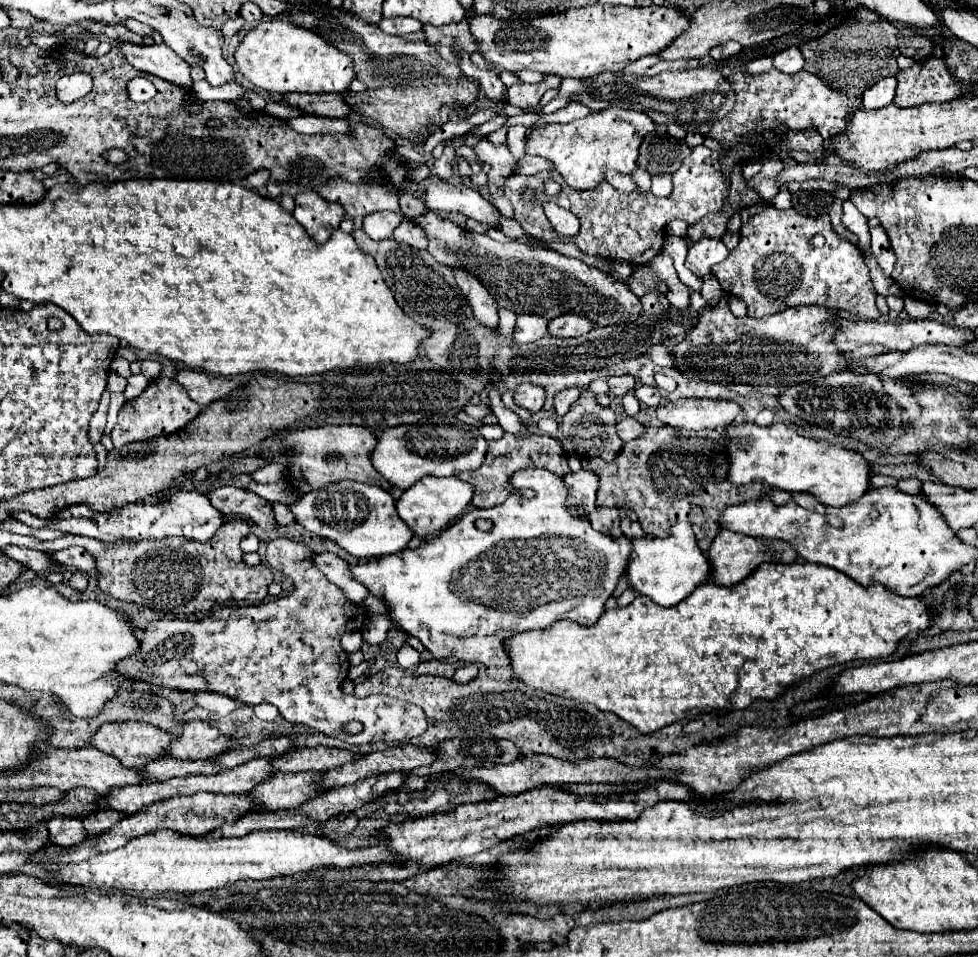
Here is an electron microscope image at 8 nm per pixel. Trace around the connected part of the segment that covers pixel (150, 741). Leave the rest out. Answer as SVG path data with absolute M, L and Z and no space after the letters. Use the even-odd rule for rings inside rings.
M113 722L113 724L103 724L91 738L91 746L119 758L123 766L131 768L143 768L147 762L153 762L169 752L169 744L175 740L173 734L159 730L151 724L145 722Z

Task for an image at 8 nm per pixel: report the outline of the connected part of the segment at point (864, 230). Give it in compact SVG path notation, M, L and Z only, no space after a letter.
M851 200L843 202L843 226L851 232L857 234L859 242L857 246L863 252L869 252L869 226L867 226L867 218L853 206Z

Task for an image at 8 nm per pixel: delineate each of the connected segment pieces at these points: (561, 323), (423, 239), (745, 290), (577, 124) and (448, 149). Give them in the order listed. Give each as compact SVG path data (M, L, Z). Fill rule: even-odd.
M563 314L549 322L549 334L557 338L575 338L587 334L595 324L589 318L577 314Z
M407 218L397 226L397 230L393 232L393 238L413 248L427 248L427 242L429 242L423 228L415 220L407 220Z
M757 204L753 208L741 210L741 240L737 248L733 248L721 264L713 266L713 276L719 280L721 288L727 290L731 296L743 300L747 304L747 316L751 318L763 318L769 314L777 314L785 308L793 306L827 306L831 310L843 310L843 312L855 312L855 318L859 320L877 320L879 310L875 306L877 292L873 288L873 282L869 278L869 268L865 266L863 254L857 246L853 246L849 240L841 238L829 222L829 216L821 218L807 218L801 216L795 210L779 210L771 204ZM813 234L825 236L825 244L821 248L811 248L809 238Z
M609 106L569 124L547 124L531 130L527 136L527 154L549 158L571 188L591 190L605 178L607 170L631 174L637 166L635 160L643 138L655 130L657 124L647 114Z
M445 146L445 152L441 158L435 160L433 168L435 172L443 178L443 180L449 180L453 176L453 160L455 160L455 148L453 146Z

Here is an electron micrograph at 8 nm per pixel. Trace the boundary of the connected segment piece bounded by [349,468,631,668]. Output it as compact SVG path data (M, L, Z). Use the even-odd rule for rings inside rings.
M519 470L519 474L515 474L515 478L511 478L511 484L513 488L533 488L537 492L537 496L533 500L527 500L523 498L521 494L509 494L507 502L495 506L495 508L473 508L469 512L463 514L463 518L459 518L455 524L451 524L447 530L439 532L437 536L433 536L429 542L421 544L419 548L415 550L401 550L393 556L381 556L381 558L371 558L367 562L357 562L357 564L351 564L349 570L353 574L353 578L357 582L361 582L369 594L373 594L375 598L381 598L385 600L387 604L387 614L391 618L391 622L401 628L403 632L407 632L409 636L415 636L423 642L423 646L437 658L437 660L445 660L447 656L453 656L465 664L483 664L487 668L505 668L511 664L509 660L509 654L505 654L505 640L511 638L513 634L517 632L525 632L525 630L531 630L531 628L547 628L551 626L553 622L557 620L575 620L583 626L593 626L599 616L603 614L603 604L605 600L613 594L615 586L617 586L617 580L619 576L623 574L625 566L627 566L627 560L629 560L629 554L631 554L631 542L627 542L627 538L611 538L607 534L601 534L601 532L595 532L589 524L589 520L581 520L581 518L573 518L567 508L565 508L565 498L567 498L567 486L563 484L563 480L555 474L551 474L549 470ZM477 518L491 518L495 522L493 530L491 532L481 532L475 528L475 520Z

